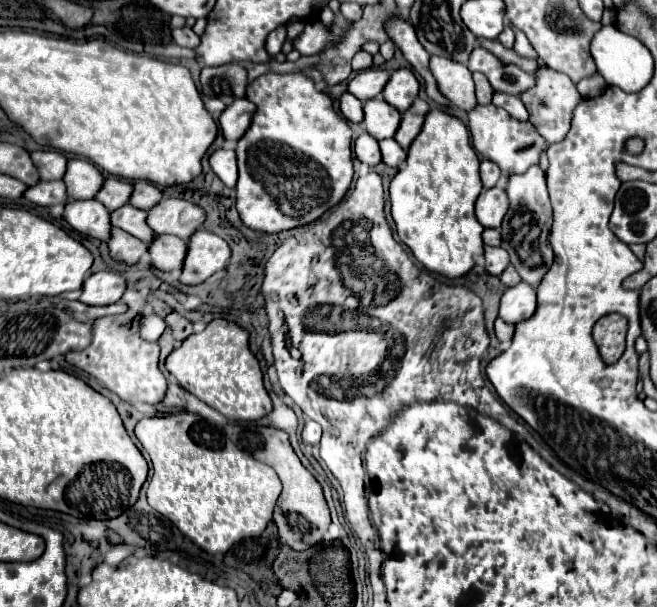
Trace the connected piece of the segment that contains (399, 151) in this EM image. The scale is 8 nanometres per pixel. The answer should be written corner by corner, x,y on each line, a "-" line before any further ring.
394,138
382,140
380,142
380,150
382,150
382,162
386,166
400,168
404,164
404,160
406,160
406,150
402,146
398,146
398,142

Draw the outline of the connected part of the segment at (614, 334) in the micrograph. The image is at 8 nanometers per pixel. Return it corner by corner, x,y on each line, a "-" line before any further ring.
604,316
594,324
592,338
606,364
614,364
626,348
628,322
624,316

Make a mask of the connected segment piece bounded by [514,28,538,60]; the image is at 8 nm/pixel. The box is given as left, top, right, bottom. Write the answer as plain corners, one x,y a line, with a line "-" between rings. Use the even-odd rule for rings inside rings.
514,28
514,32
516,32
516,44
514,44
516,54
518,54
518,56
522,56
522,58
536,60
536,58
538,58
538,54
536,54
536,50
530,46
528,38
526,38
526,36
524,36
520,30
516,30
516,28

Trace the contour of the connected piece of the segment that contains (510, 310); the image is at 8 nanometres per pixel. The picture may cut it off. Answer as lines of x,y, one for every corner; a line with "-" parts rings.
520,282
518,286
512,286
504,292
500,302
500,318
508,324
518,324
528,318
532,318
536,312
536,290

